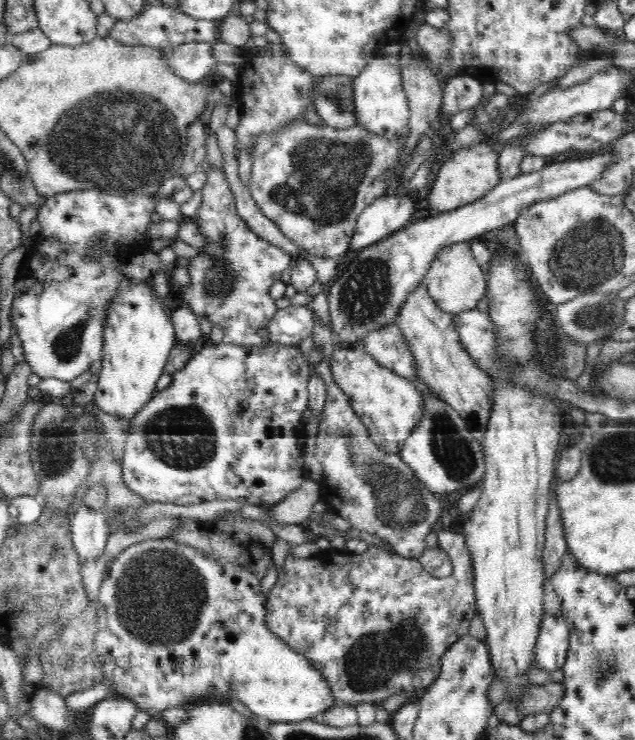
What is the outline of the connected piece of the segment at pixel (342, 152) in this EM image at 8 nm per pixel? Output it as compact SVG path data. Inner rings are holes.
M292 121L279 131L262 133L255 138L251 175L246 185L264 216L273 220L286 237L307 254L341 258L349 252L356 220L364 208L392 193L397 172L401 168L398 158L404 146L404 137L390 141L358 124L347 129L335 129L326 124L318 127L308 121Z

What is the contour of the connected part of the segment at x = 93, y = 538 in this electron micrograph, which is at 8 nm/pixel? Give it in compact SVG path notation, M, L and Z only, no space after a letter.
M82 504L70 516L69 524L71 540L81 562L98 560L111 534L106 513Z

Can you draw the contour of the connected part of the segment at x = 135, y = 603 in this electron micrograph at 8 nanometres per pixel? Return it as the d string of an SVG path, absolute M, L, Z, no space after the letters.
M170 539L144 540L139 544L128 546L111 562L108 576L101 582L97 603L97 633L95 651L99 654L104 668L104 680L113 684L112 697L127 698L135 703L140 711L146 712L151 718L159 718L168 708L186 707L200 700L221 700L236 698L244 706L248 706L253 714L263 716L270 722L298 722L312 719L332 708L336 702L332 691L320 672L310 661L296 652L283 639L266 627L267 597L262 595L260 577L248 567L230 561L210 559L204 551Z

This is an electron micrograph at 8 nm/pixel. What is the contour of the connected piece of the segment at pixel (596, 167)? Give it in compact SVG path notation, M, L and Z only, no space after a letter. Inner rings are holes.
M600 151L578 160L552 163L542 170L500 181L484 198L452 212L413 219L388 238L364 247L327 287L330 329L335 342L342 346L362 347L364 337L370 331L395 324L406 297L423 282L431 262L442 248L479 240L485 233L515 223L528 206L560 197L570 190L590 187L612 162L616 162L612 153Z

